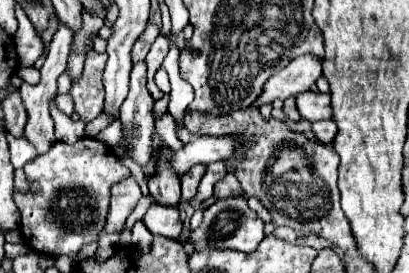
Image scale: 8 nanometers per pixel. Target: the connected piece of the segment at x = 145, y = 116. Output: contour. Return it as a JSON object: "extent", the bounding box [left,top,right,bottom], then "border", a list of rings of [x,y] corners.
{"extent":[120,62,154,166],"border":[[[138,62],[130,74],[130,92],[122,102],[120,122],[124,132],[124,142],[128,146],[128,156],[146,166],[152,158],[152,134],[154,134],[154,116],[152,116],[154,98],[146,90],[146,64]]]}

